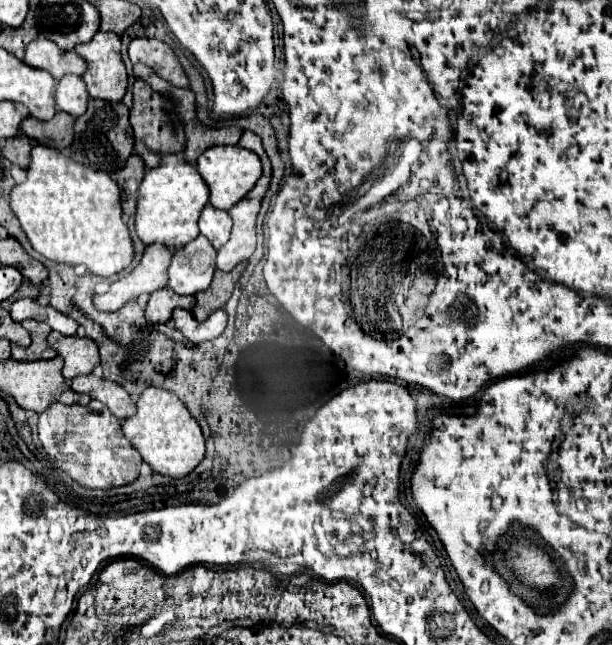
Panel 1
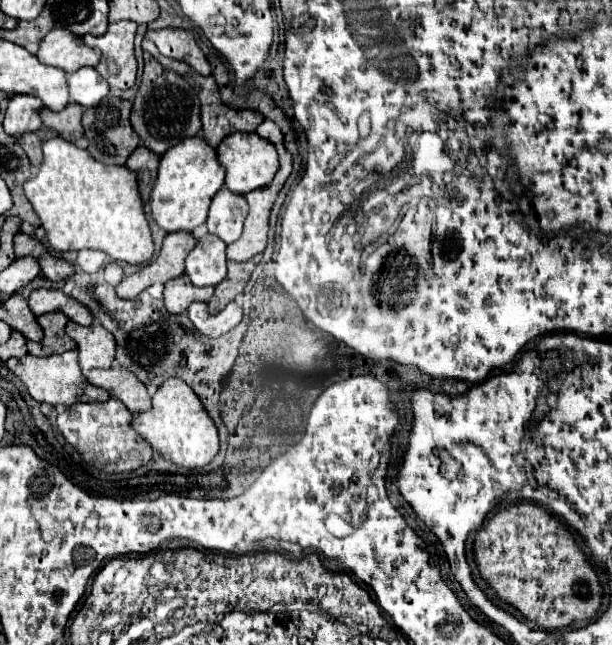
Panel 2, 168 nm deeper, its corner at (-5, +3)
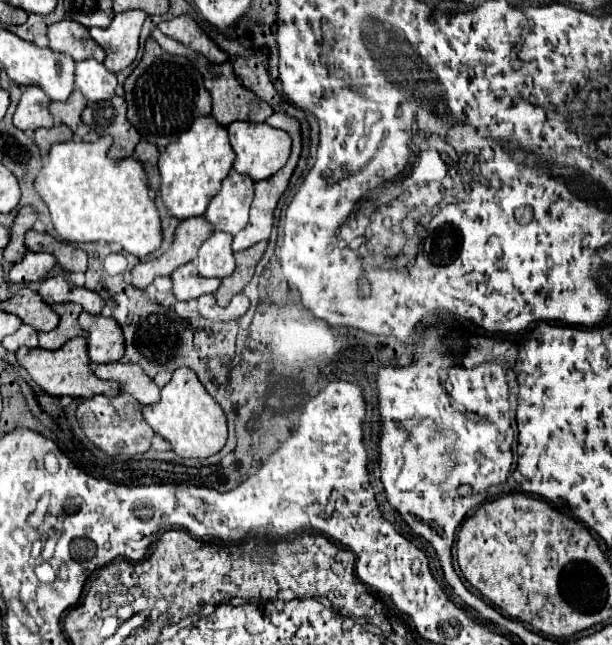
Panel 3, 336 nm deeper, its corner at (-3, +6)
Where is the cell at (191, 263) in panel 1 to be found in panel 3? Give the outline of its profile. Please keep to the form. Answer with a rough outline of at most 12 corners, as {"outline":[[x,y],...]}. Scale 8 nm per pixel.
{"outline":[[214,232],[198,250],[204,278],[234,272],[232,236]]}

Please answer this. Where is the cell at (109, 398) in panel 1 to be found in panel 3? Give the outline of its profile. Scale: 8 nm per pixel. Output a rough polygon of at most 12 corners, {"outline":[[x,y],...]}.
{"outline":[[98,364],[100,380],[142,406],[160,400],[160,388],[136,364]]}

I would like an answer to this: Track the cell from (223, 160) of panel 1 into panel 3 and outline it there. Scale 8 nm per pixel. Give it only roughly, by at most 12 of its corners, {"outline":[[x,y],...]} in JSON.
{"outline":[[232,122],[234,170],[254,182],[276,174],[290,138],[268,124]]}

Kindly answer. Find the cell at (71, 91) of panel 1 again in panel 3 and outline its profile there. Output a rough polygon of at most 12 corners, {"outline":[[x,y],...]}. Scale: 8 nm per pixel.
{"outline":[[96,60],[76,62],[76,88],[88,102],[108,100],[116,74]]}

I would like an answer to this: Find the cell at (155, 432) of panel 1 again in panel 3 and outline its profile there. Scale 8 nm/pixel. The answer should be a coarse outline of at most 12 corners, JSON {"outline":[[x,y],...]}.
{"outline":[[190,368],[142,416],[182,458],[226,444],[226,416]]}

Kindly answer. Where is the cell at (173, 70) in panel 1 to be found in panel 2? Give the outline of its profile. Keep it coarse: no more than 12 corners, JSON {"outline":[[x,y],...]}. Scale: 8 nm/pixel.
{"outline":[[166,27],[148,31],[166,57],[212,73],[190,31]]}

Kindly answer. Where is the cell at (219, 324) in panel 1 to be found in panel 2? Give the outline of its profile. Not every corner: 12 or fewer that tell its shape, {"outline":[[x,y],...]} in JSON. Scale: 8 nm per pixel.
{"outline":[[232,301],[212,315],[206,303],[192,303],[188,317],[202,335],[220,337],[242,321]]}

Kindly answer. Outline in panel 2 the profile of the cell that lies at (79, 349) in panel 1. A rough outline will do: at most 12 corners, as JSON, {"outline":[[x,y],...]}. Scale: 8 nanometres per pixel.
{"outline":[[66,325],[78,343],[80,367],[108,369],[116,341],[102,325]]}

